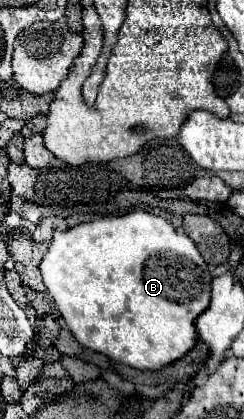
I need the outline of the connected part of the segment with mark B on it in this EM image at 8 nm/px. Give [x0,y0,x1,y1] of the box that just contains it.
[41,210,211,370]

